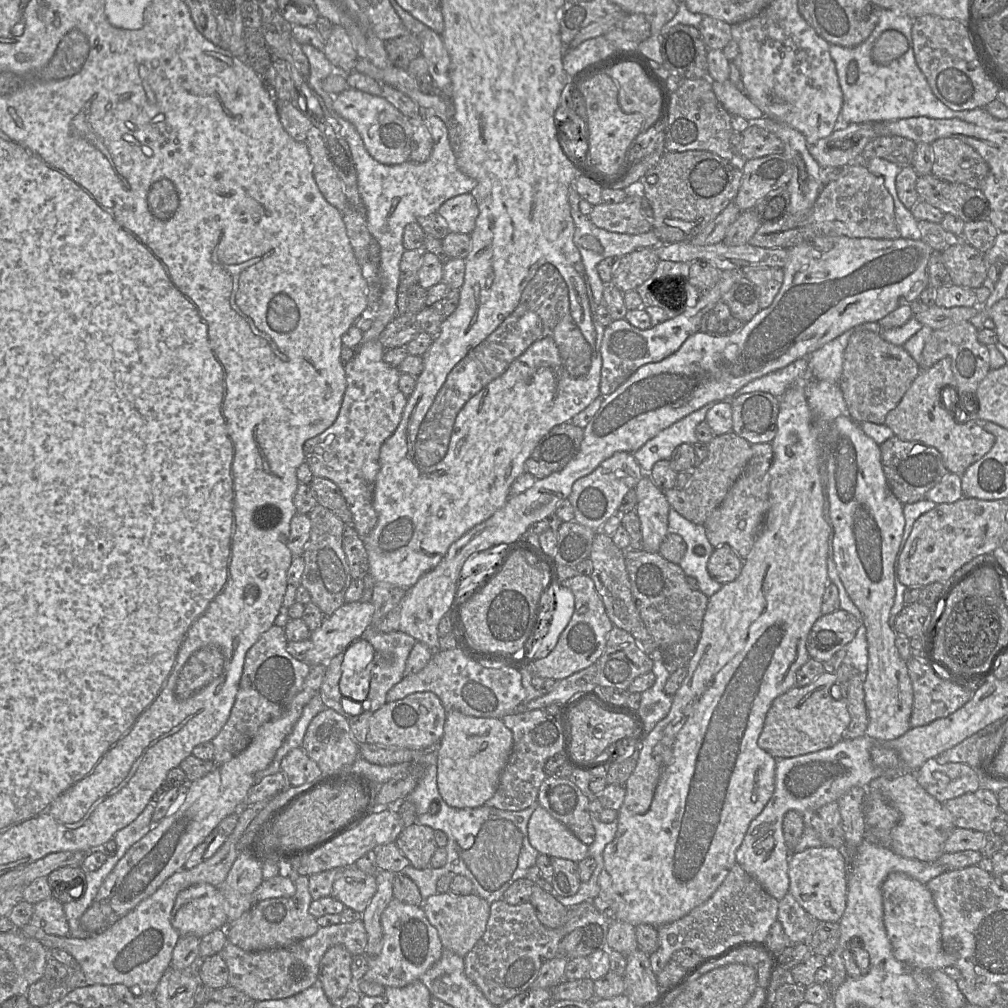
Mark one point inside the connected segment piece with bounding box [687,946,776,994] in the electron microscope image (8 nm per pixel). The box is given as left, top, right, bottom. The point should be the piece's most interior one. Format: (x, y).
(763, 962)

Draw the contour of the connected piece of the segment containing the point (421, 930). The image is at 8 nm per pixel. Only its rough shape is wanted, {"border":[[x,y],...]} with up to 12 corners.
{"border":[[392,899],[363,979],[404,987],[443,946],[422,906]]}

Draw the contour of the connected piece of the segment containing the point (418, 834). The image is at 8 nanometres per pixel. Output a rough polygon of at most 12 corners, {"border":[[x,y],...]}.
{"border":[[405,827],[395,844],[416,869],[430,867],[434,830]]}

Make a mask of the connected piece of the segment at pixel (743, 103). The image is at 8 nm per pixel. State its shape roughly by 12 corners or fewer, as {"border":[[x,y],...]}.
{"border":[[730,80],[712,81],[717,99],[731,115],[765,116]]}

